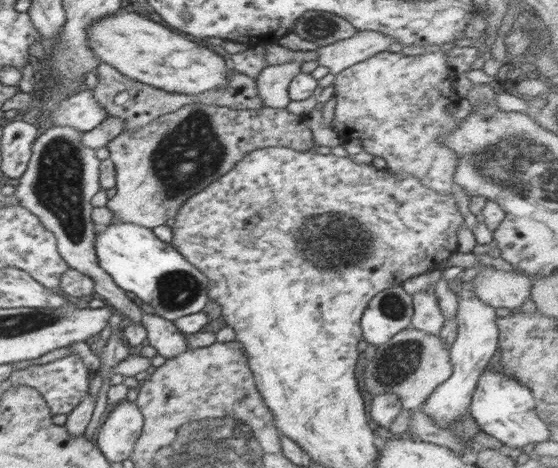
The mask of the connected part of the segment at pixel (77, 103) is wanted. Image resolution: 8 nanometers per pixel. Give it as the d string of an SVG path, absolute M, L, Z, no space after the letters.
M83 89L51 109L47 126L65 125L84 133L100 125L107 117L105 109L94 99L93 92Z

